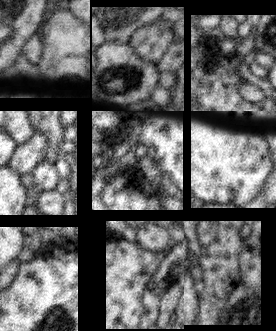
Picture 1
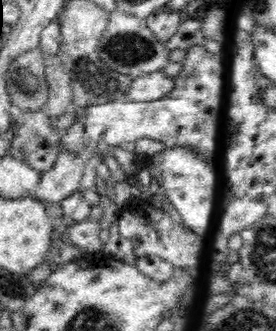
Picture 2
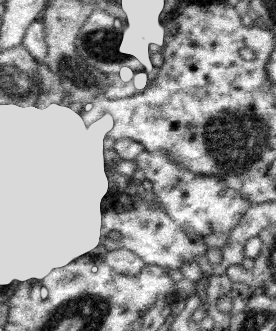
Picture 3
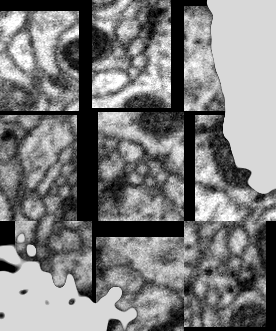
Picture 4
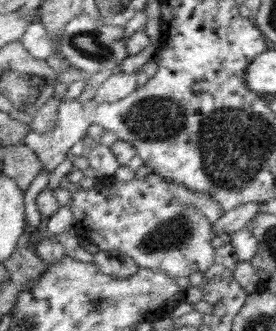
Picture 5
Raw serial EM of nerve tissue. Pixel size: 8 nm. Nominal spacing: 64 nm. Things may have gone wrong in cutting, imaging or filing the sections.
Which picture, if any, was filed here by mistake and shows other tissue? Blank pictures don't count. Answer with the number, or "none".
none

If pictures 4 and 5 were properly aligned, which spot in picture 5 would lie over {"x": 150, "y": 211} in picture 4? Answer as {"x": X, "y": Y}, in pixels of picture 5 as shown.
{"x": 145, "y": 210}

